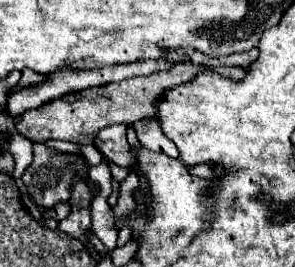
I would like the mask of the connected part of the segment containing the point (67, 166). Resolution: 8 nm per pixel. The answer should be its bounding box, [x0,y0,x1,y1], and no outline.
[22,143,88,209]

